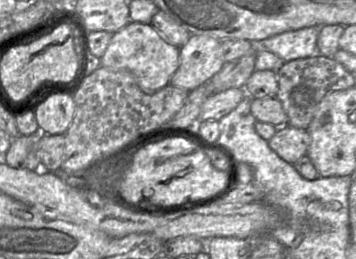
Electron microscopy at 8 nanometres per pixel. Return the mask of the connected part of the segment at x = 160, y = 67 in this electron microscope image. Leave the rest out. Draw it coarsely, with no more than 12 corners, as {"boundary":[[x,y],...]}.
{"boundary":[[151,24],[114,33],[101,66],[153,94],[170,84],[179,48]]}

